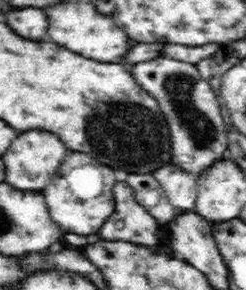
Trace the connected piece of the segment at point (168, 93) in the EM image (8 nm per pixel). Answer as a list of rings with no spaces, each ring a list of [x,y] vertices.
[[[160,57],[160,59],[146,61],[146,63],[136,63],[130,69],[130,73],[136,79],[136,83],[152,99],[156,99],[156,103],[160,107],[160,113],[164,115],[164,121],[166,121],[167,130],[170,133],[170,163],[174,163],[183,170],[198,176],[216,158],[223,157],[226,154],[227,133],[223,115],[220,113],[222,109],[218,104],[218,100],[216,100],[212,87],[202,79],[202,75],[198,73],[198,69],[194,65],[176,59],[168,59],[168,57]]]

